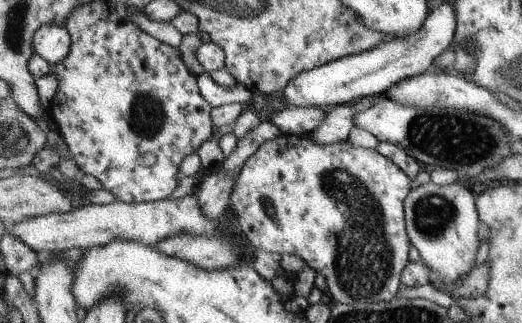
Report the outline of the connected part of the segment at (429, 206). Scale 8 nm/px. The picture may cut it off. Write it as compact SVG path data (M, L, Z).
M458 181L439 186L429 182L420 185L407 195L405 219L411 245L418 251L421 263L429 267L433 275L430 279L432 285L437 281L445 285L455 284L462 275L471 271L480 248L480 220L476 195L463 183Z

